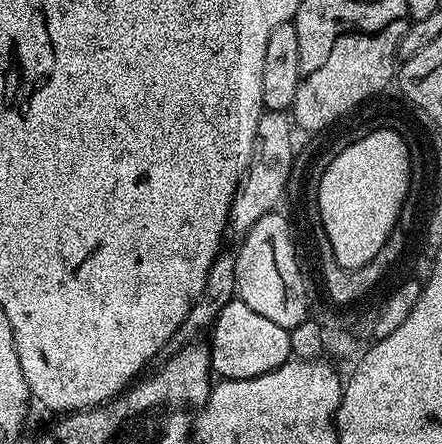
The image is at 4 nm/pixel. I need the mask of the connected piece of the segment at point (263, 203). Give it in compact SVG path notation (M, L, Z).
M266 110L260 116L256 136L254 137L254 151L250 157L250 167L242 178L242 185L234 193L234 203L230 209L228 223L229 233L237 236L246 235L260 220L260 216L275 213L278 201L290 182L290 173L294 170L294 138L296 127L289 113L281 110Z

